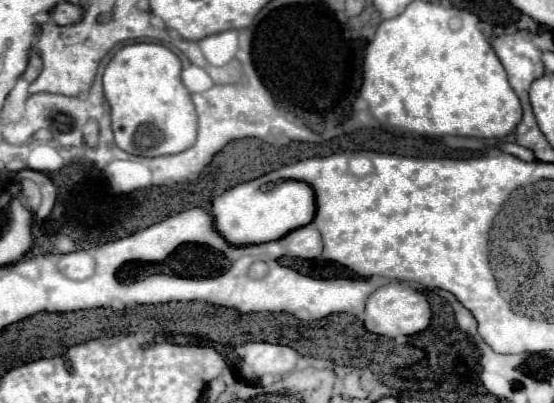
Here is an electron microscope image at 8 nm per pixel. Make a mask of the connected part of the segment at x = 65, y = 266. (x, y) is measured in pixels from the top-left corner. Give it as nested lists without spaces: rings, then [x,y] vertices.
[[[87,250],[71,252],[59,258],[59,270],[73,280],[85,280],[95,272],[95,258]]]

